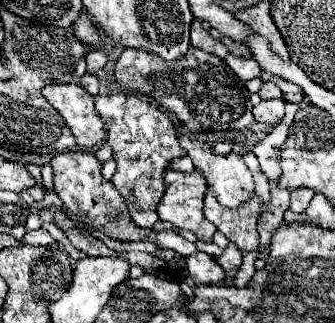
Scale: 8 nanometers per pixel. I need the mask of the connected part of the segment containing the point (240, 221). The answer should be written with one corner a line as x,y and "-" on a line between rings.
207,192
203,214
209,222
217,226
219,232
225,234
227,240
235,242
241,252
251,252
259,248
259,232
257,232
259,208
261,200
255,194
253,200
249,200
249,204
243,204
237,210
229,210
221,208
221,204
213,200
213,194

